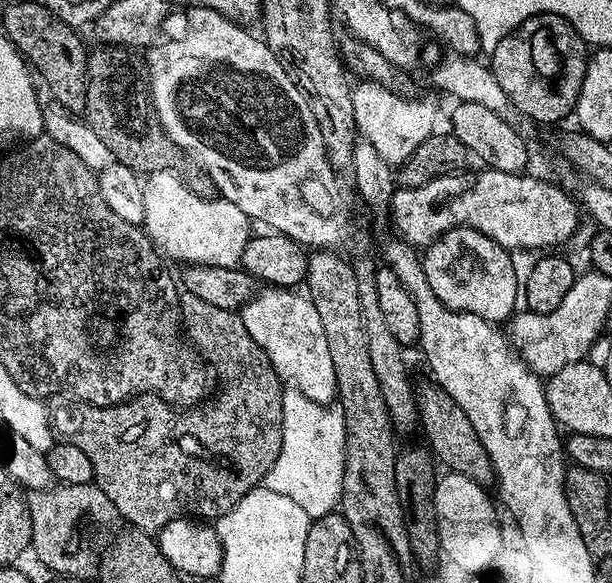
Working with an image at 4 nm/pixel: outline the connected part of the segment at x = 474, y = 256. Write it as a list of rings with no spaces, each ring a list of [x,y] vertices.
[[[459,225],[425,246],[421,260],[436,297],[449,309],[471,312],[485,321],[506,323],[515,312],[514,304],[520,301],[511,254],[511,250],[488,239],[488,235]]]

